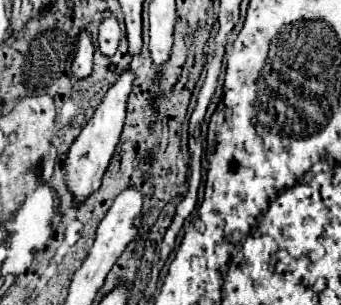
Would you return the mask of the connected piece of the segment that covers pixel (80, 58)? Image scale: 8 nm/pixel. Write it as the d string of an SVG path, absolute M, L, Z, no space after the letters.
M81 30L79 38L77 38L77 54L73 58L73 76L75 78L85 78L91 74L93 68L93 40L91 40L91 32L89 30Z

